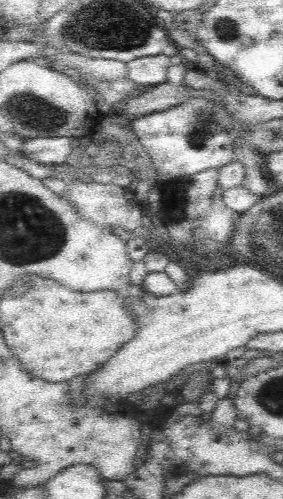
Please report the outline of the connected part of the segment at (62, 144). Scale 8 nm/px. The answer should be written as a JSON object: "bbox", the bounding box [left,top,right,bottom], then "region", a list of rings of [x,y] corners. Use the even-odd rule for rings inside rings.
{"bbox":[21,136,74,164],"region":[[[36,136],[26,138],[21,151],[26,158],[40,164],[64,164],[74,150],[74,137]]]}

